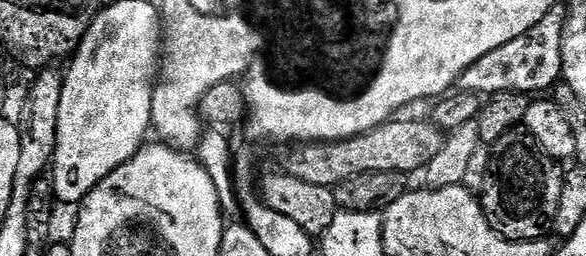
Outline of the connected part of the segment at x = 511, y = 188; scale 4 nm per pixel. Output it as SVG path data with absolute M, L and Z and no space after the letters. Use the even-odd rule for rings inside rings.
M520 126L501 134L493 146L487 181L481 193L483 213L506 240L541 240L552 231L561 202L563 177L560 161L546 156L533 134Z

